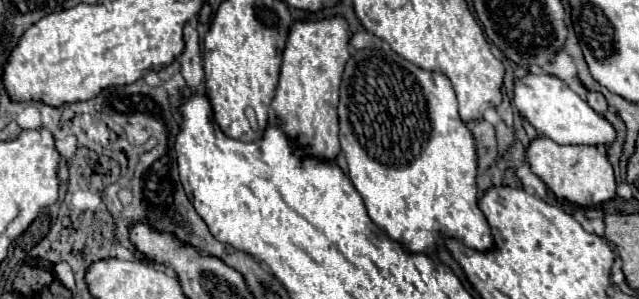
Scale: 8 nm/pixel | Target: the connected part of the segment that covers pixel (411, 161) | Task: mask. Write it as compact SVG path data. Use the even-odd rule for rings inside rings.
M359 49L353 51L353 55L349 57L345 71L343 71L343 81L341 81L341 95L339 95L339 139L341 139L341 151L347 159L347 167L349 167L349 179L355 185L355 189L359 191L359 195L365 201L367 213L371 217L371 221L381 227L391 239L399 241L405 249L413 251L413 253L431 253L435 251L437 245L437 237L455 237L459 241L463 241L467 247L471 249L479 249L479 251L487 251L493 247L493 237L491 237L491 229L489 223L485 219L485 215L481 213L481 209L477 207L477 185L475 185L475 173L477 173L477 149L475 149L475 139L473 133L467 129L467 125L463 123L463 119L459 117L457 111L457 97L453 91L451 81L447 79L447 75L443 75L441 71L427 71L423 67L413 65L411 61L403 59L401 55L397 55L393 49Z

